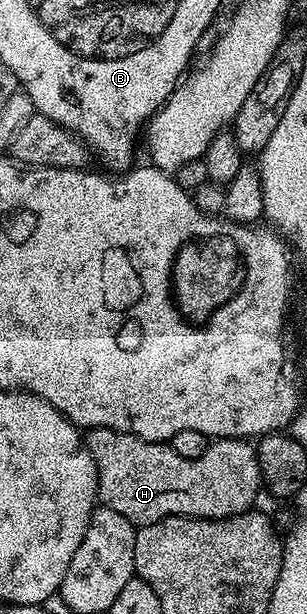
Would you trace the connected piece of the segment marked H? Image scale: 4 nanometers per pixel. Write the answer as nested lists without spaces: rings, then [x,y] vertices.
[[[114,429],[88,430],[84,434],[83,440],[85,446],[89,448],[91,459],[95,459],[95,467],[97,468],[97,495],[100,504],[111,511],[119,511],[119,515],[123,515],[123,519],[127,519],[135,527],[162,521],[164,517],[206,517],[207,519],[215,519],[216,517],[234,517],[240,513],[248,513],[254,508],[253,500],[256,499],[257,492],[260,494],[263,489],[256,448],[245,439],[227,437],[214,440],[210,444],[209,449],[203,455],[199,455],[199,459],[183,459],[183,455],[176,453],[172,444],[160,441],[148,441],[142,437],[136,437],[130,433],[115,431]]]

